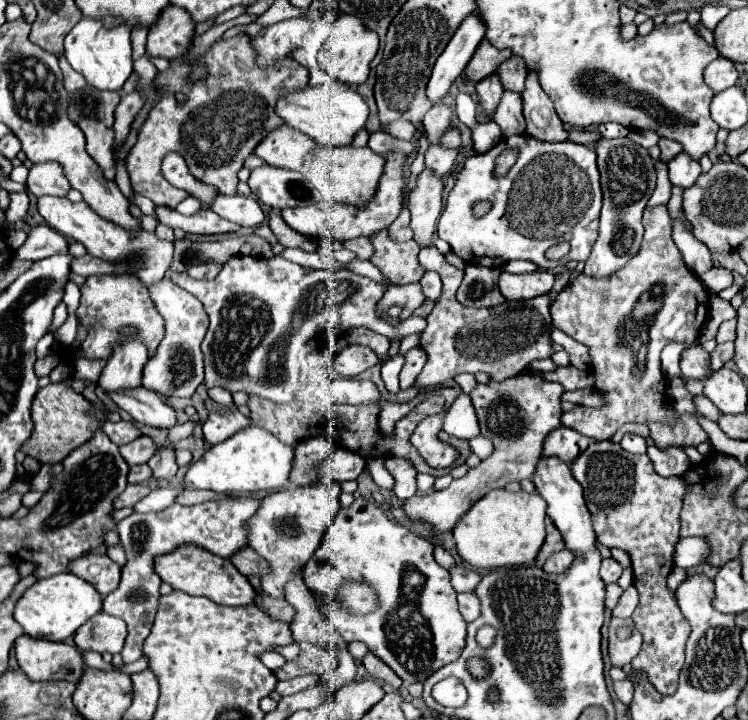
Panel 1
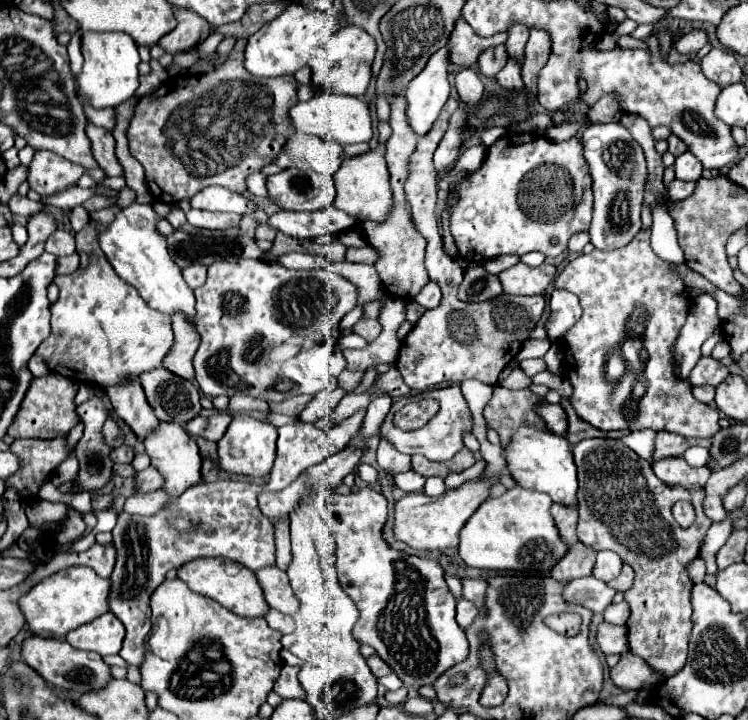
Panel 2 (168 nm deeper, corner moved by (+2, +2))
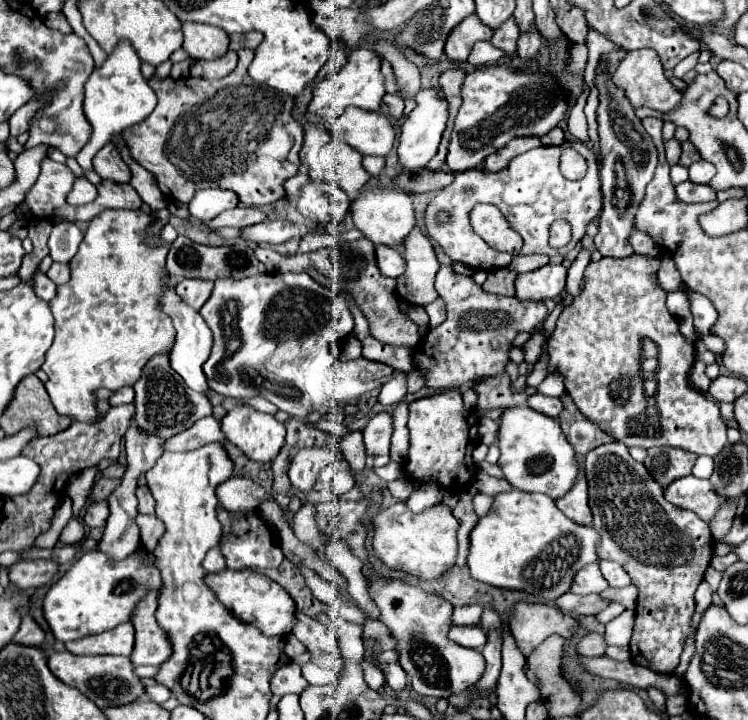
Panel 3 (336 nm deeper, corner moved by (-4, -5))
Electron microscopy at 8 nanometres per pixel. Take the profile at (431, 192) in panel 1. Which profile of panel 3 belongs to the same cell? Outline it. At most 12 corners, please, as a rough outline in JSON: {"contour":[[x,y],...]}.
{"contour":[[489,65],[463,81],[449,171],[517,135],[543,137],[567,97],[543,73]]}

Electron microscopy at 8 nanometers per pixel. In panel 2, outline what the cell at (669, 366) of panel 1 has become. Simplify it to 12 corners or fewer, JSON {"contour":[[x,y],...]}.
{"contour":[[701,294],[673,346],[673,364],[687,378],[703,342],[721,326],[717,302]]}

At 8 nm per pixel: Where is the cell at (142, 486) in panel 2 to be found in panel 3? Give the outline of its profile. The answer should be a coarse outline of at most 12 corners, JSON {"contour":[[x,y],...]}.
{"contour":[[147,485],[137,487],[139,513],[153,515],[153,495]]}

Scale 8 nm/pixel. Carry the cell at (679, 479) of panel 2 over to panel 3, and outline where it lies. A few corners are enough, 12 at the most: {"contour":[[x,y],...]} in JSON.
{"contour":[[675,479],[665,499],[707,523],[721,503],[711,481]]}

